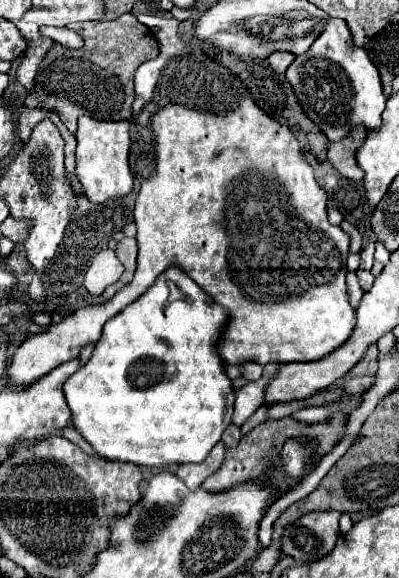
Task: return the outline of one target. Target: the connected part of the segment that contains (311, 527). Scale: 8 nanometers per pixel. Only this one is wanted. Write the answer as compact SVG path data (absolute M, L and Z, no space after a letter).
M307 512L281 534L281 552L303 562L327 556L339 536L341 512Z

